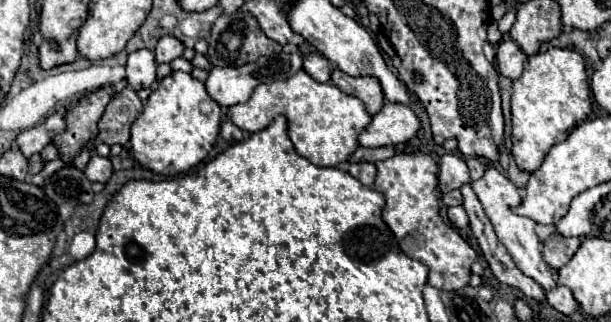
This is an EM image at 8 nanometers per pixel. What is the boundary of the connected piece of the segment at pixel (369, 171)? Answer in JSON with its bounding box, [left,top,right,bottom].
[348,163,376,187]

